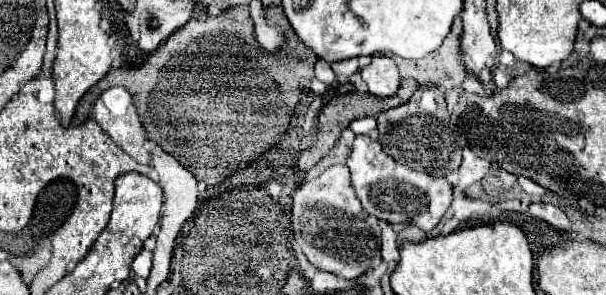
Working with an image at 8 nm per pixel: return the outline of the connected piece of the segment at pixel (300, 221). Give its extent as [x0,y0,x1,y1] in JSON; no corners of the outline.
[288,167,382,279]

